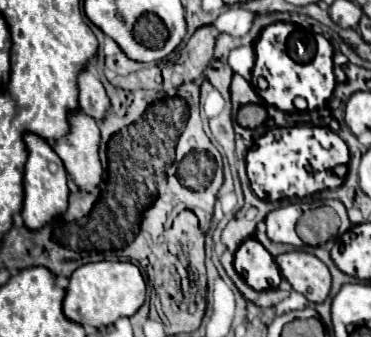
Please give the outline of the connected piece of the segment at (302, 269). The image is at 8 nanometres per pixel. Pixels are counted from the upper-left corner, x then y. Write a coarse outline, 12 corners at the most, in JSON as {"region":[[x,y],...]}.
{"region":[[314,255],[276,257],[282,277],[310,303],[330,293],[330,271]]}

